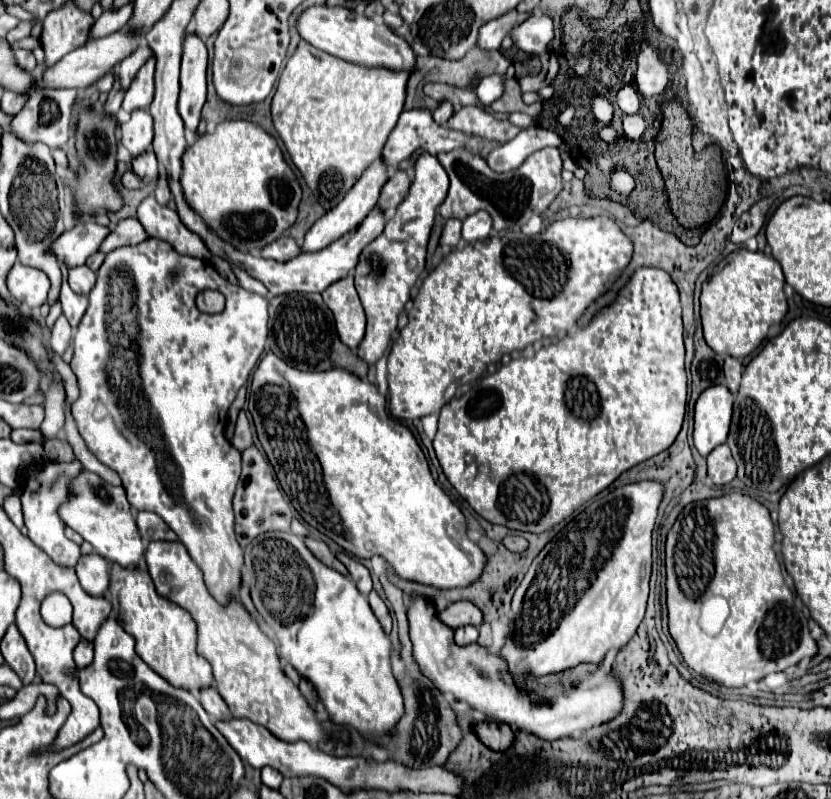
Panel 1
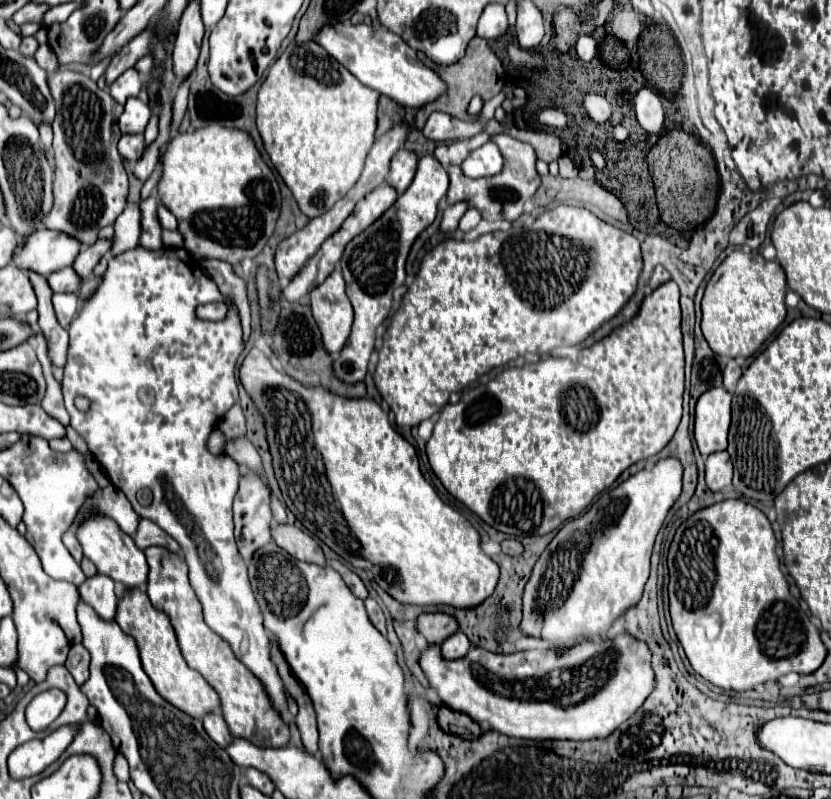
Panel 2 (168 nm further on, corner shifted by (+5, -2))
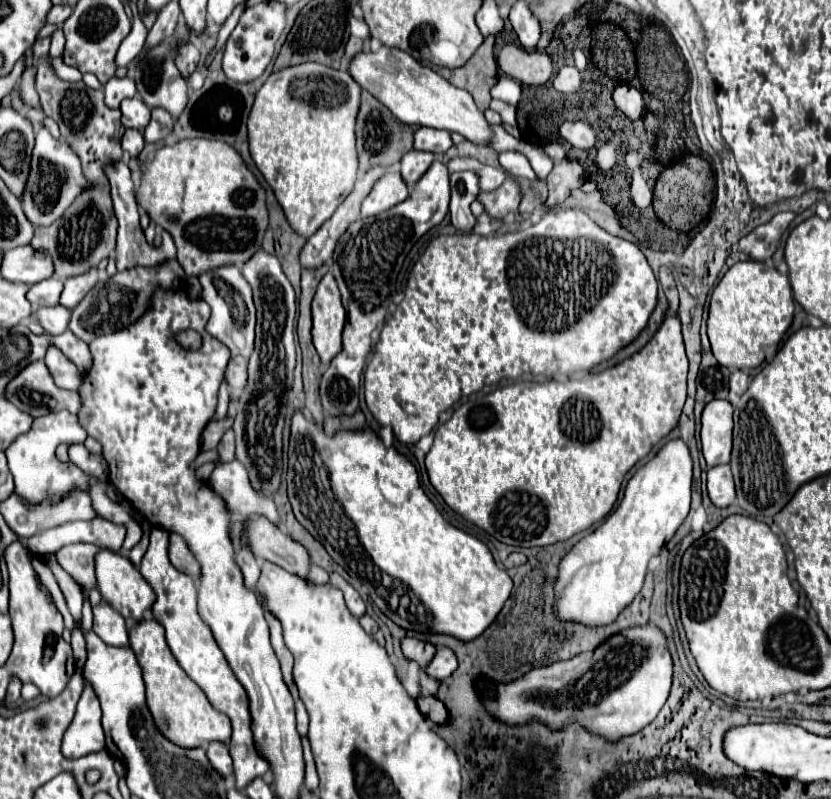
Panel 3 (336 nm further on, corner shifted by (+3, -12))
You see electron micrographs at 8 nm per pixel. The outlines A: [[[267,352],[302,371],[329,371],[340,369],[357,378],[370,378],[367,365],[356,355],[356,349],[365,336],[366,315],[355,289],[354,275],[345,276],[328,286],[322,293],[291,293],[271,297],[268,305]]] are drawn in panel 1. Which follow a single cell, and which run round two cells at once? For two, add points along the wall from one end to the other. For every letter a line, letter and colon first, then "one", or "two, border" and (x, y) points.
A: two, border (322, 293), (322, 299), (332, 314), (336, 334), (346, 346), (355, 351)

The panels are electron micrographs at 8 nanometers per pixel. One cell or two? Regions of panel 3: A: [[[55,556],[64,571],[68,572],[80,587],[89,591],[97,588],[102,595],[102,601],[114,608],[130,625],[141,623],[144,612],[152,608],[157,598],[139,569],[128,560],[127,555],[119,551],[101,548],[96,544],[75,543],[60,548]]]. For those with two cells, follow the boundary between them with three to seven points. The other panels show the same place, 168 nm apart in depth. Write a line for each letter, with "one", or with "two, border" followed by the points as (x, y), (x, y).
A: two, border (102, 548), (94, 559), (94, 574), (97, 587)

